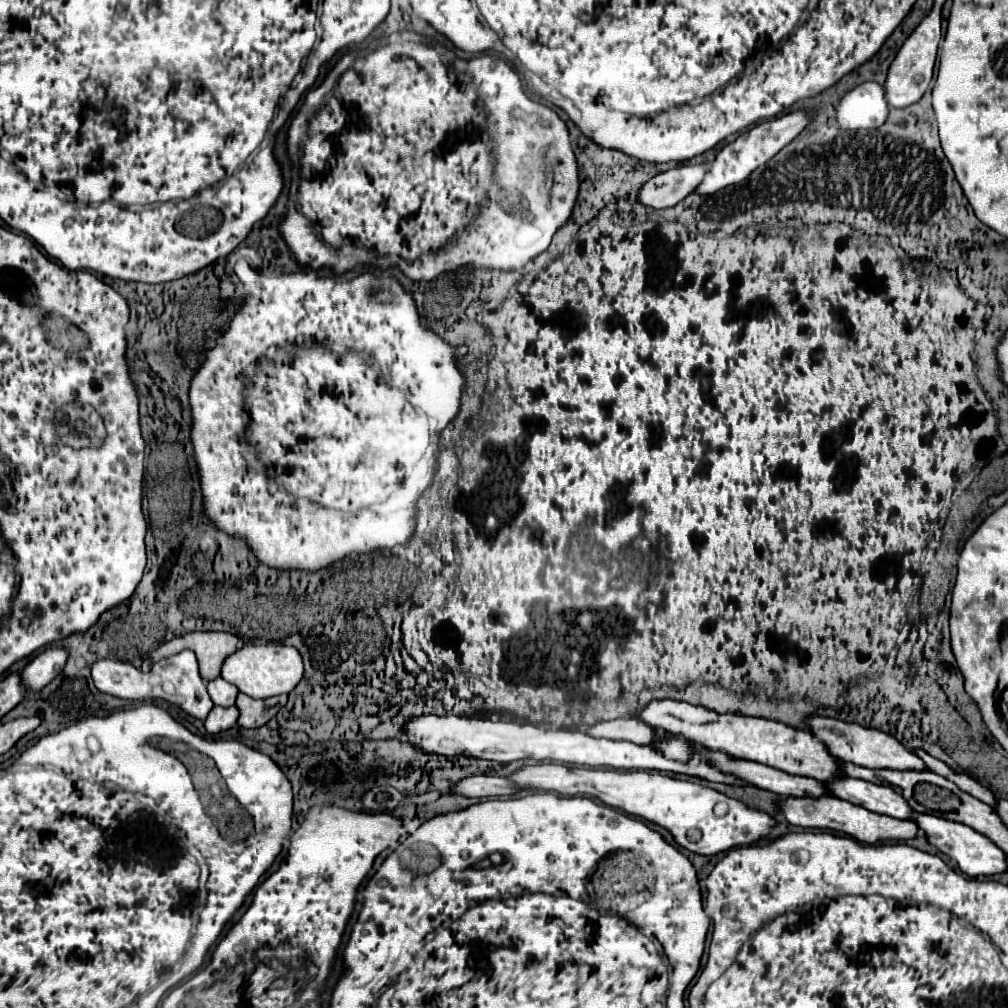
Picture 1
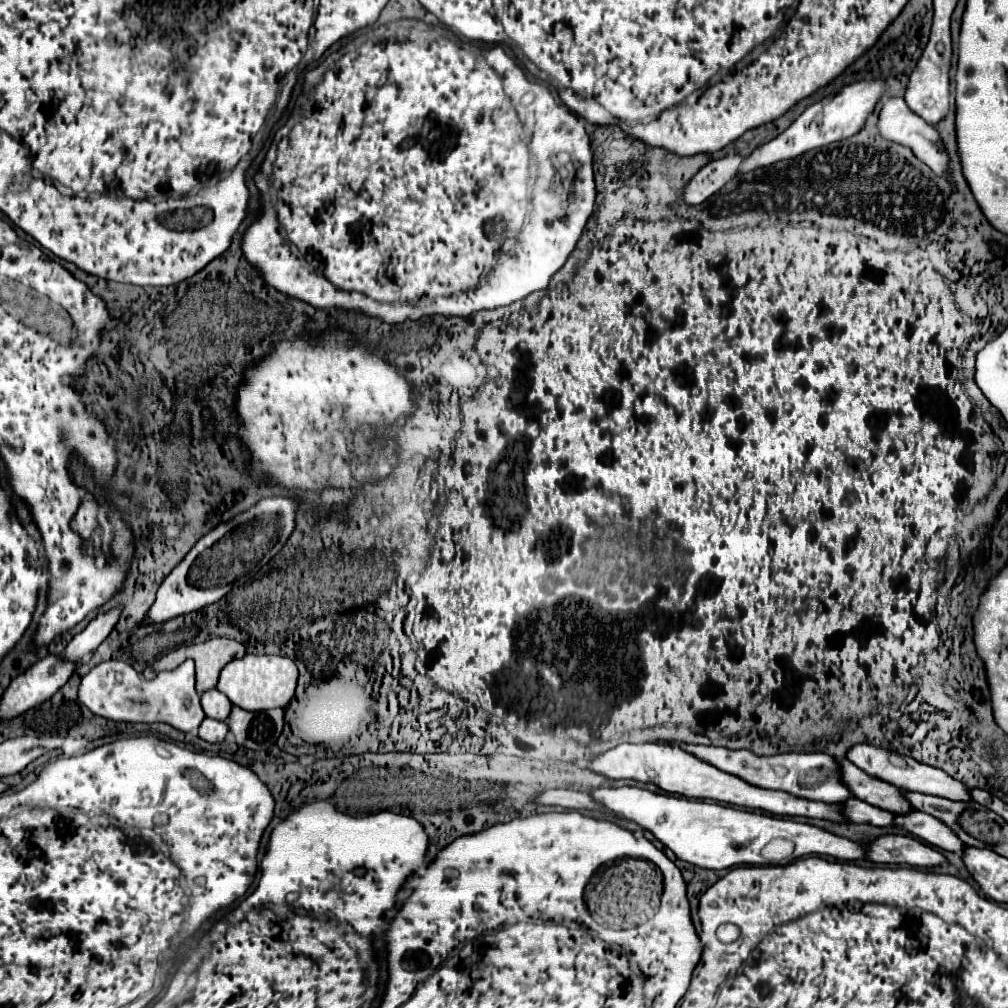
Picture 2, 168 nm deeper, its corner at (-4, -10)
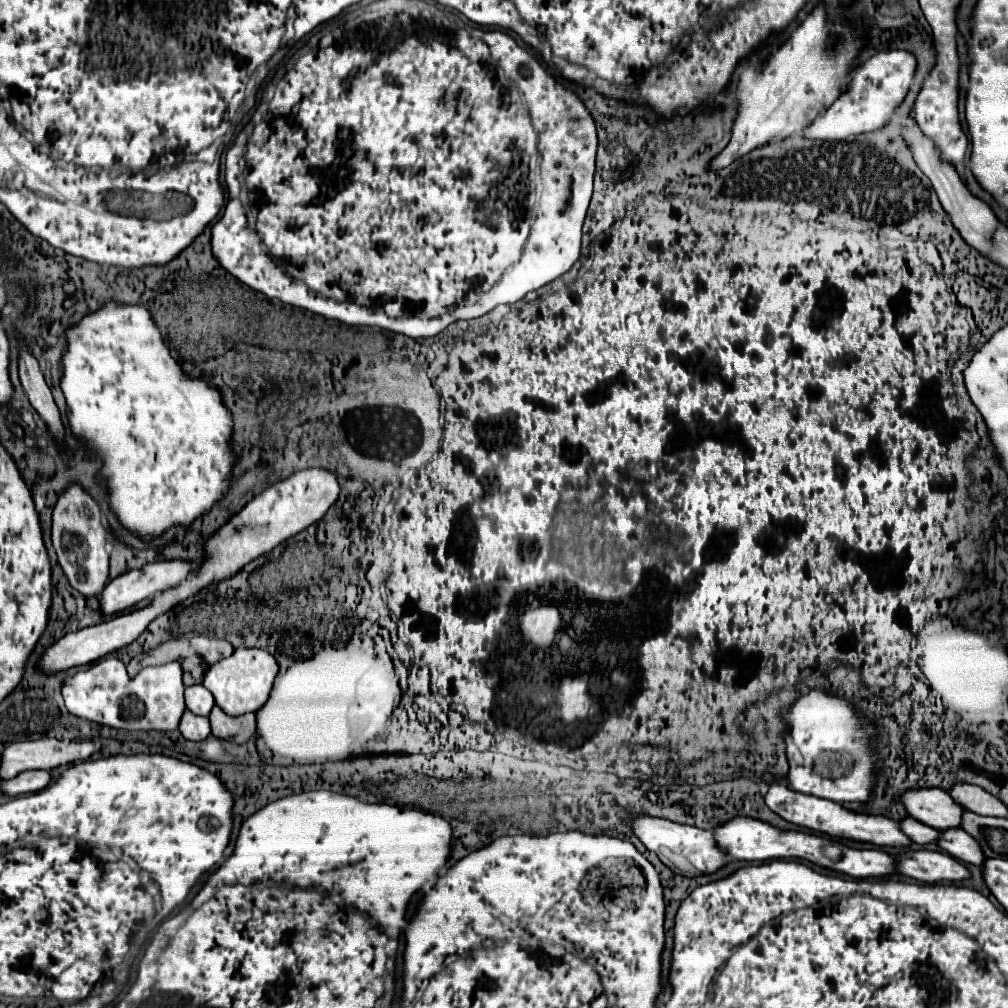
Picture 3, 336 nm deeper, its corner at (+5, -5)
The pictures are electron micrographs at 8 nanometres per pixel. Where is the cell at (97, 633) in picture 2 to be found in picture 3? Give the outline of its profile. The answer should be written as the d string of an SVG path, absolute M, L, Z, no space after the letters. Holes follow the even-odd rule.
M171 560L171 562L153 562L153 564L145 564L141 570L129 570L117 578L113 578L103 592L99 594L99 614L101 616L109 616L109 614L119 614L125 612L127 608L135 606L141 600L149 600L153 598L157 592L175 586L177 582L181 582L183 578L187 578L191 572L191 566L185 560Z

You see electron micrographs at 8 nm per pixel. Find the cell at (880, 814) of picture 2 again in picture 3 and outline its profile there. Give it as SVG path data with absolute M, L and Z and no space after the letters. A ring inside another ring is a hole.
M903 816L903 818L899 818L897 824L899 824L899 828L903 828L903 832L907 832L907 836L911 836L911 840L917 842L917 844L935 842L937 836L939 836L939 832L937 832L935 828L923 824L923 822L919 822L919 820L911 818L911 816Z

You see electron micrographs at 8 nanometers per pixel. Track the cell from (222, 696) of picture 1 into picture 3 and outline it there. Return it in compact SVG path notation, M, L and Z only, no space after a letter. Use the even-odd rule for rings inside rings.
M199 684L199 686L185 688L185 704L193 714L209 716L211 708L215 706L215 700L213 700L211 692L203 684Z

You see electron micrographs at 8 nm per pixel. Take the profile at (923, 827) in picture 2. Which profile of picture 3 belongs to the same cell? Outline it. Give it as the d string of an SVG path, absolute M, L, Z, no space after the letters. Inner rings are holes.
M947 828L947 830L939 830L939 840L937 846L951 854L953 858L961 860L961 862L969 862L969 864L983 864L985 856L979 848L979 844L961 828Z

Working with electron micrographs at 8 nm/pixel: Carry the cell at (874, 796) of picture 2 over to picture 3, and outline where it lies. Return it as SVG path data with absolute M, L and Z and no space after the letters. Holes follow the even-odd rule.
M907 788L899 794L899 802L905 806L909 816L939 830L959 826L963 812L963 806L947 796L947 792L939 792L939 788Z

